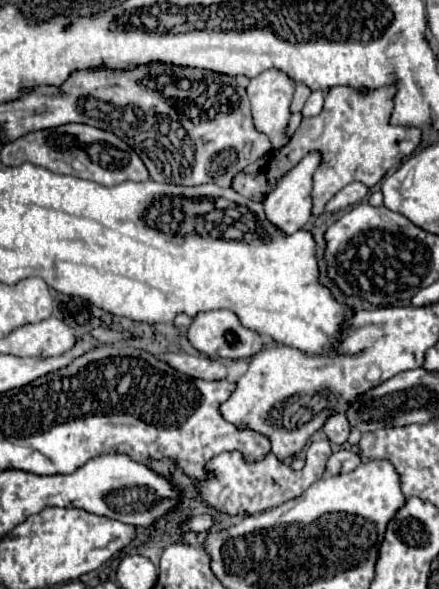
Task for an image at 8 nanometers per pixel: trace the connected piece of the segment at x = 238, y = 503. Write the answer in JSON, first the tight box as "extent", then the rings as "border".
{"extent":[196,440,332,516],"border":[[[316,440],[306,450],[306,464],[302,470],[292,470],[288,464],[278,460],[274,454],[266,454],[262,460],[248,462],[242,452],[222,452],[206,462],[206,478],[196,482],[196,492],[210,508],[228,516],[250,516],[268,508],[280,506],[290,498],[300,496],[310,484],[320,480],[326,470],[326,462],[332,454],[328,440]]]}

